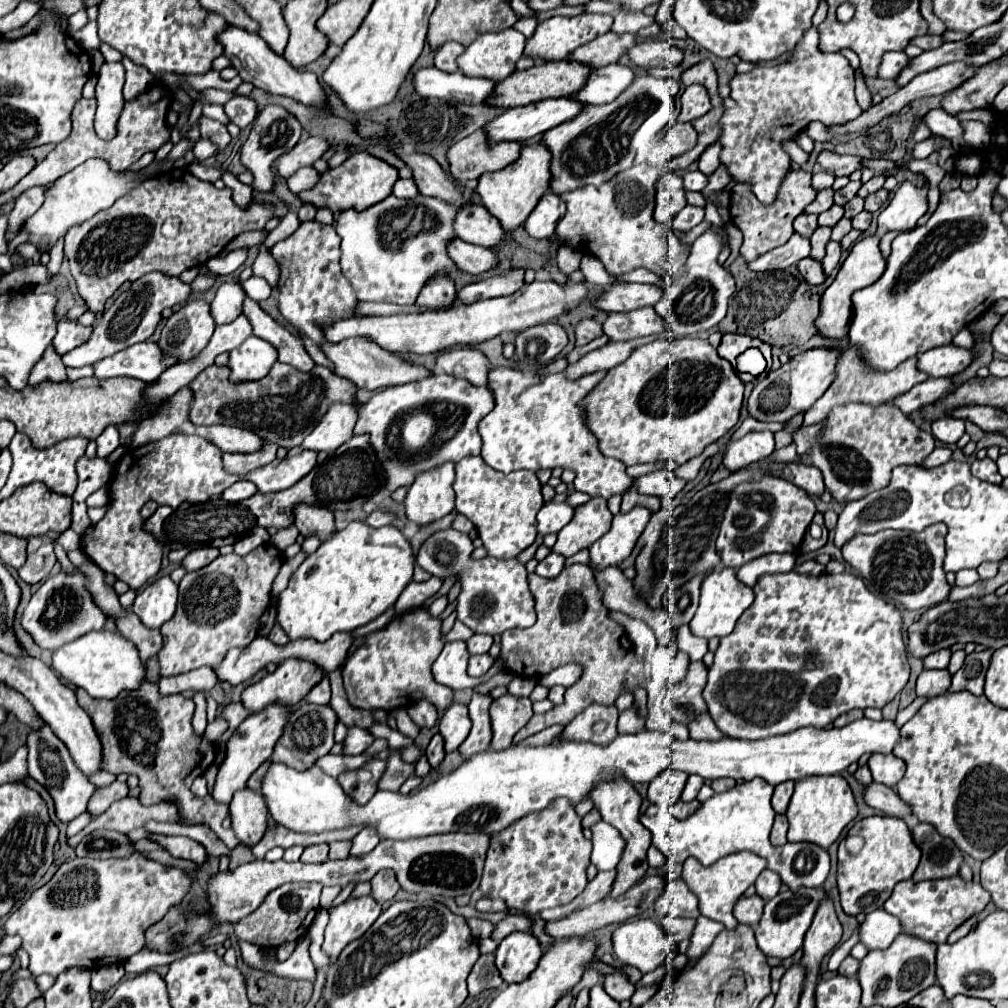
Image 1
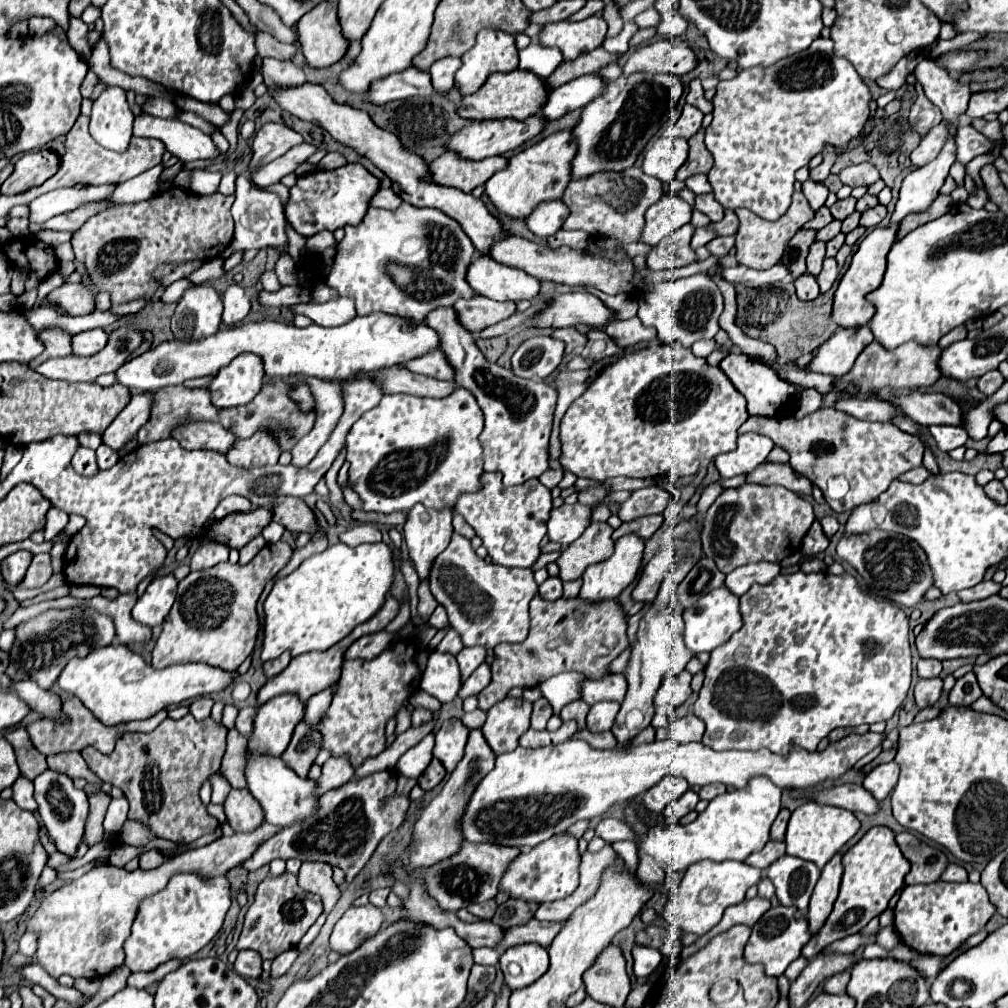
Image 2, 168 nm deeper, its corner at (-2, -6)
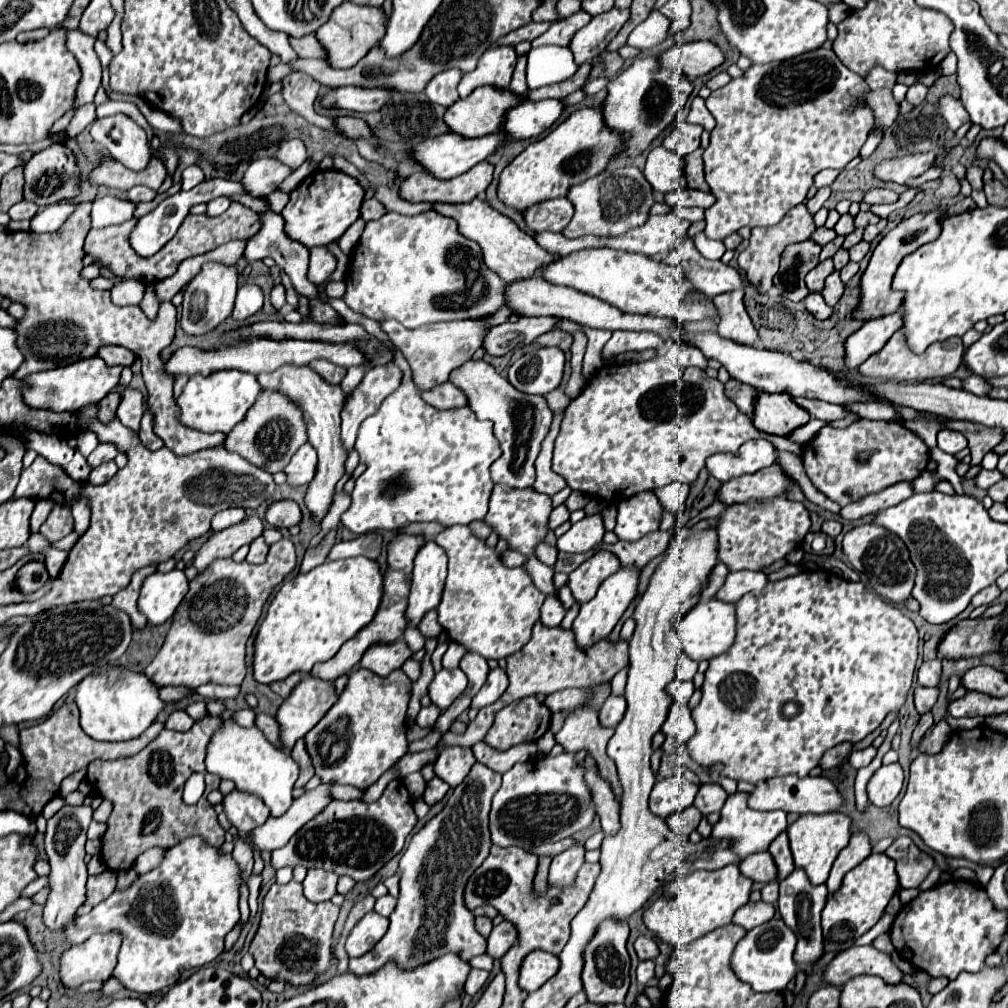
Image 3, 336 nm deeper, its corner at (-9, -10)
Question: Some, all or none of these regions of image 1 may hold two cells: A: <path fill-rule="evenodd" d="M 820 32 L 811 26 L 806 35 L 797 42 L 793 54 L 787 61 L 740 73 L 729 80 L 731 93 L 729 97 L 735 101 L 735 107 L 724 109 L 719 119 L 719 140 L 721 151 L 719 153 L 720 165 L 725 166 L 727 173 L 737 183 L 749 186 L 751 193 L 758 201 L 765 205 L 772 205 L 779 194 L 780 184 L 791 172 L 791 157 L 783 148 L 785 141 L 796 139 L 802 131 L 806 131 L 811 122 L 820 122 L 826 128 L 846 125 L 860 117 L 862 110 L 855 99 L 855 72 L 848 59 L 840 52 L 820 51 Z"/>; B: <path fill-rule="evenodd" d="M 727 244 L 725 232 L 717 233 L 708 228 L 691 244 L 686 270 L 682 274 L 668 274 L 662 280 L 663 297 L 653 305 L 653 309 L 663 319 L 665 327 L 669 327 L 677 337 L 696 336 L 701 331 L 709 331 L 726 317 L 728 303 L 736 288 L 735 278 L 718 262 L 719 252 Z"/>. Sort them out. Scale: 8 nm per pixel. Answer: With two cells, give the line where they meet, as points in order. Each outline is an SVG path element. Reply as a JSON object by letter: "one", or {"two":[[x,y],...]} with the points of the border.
{"A":"one","B":"one"}

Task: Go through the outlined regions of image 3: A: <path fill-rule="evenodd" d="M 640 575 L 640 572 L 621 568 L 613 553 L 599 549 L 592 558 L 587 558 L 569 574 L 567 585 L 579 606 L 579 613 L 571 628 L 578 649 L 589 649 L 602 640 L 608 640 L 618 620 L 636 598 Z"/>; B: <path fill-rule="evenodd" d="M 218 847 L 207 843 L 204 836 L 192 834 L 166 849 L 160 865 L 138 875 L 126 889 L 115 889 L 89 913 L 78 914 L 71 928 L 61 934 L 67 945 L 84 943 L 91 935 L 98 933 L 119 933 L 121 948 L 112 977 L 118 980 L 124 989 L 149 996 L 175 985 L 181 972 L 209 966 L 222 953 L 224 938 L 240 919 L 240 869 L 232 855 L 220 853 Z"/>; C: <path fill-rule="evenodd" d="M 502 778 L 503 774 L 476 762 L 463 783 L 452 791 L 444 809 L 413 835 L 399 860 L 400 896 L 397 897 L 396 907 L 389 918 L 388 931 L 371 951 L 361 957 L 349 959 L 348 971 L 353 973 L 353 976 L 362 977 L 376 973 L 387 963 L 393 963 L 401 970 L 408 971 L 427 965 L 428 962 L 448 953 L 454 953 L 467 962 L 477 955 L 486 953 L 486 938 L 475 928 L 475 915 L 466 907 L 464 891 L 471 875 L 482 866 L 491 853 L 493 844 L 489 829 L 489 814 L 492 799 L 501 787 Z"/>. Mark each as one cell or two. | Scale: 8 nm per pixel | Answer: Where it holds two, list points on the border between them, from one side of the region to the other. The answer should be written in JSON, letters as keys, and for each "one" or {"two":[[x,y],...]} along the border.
{"A":{"two":[[621,568],[611,574],[599,586],[592,598],[579,606]]},"B":"one","C":"one"}

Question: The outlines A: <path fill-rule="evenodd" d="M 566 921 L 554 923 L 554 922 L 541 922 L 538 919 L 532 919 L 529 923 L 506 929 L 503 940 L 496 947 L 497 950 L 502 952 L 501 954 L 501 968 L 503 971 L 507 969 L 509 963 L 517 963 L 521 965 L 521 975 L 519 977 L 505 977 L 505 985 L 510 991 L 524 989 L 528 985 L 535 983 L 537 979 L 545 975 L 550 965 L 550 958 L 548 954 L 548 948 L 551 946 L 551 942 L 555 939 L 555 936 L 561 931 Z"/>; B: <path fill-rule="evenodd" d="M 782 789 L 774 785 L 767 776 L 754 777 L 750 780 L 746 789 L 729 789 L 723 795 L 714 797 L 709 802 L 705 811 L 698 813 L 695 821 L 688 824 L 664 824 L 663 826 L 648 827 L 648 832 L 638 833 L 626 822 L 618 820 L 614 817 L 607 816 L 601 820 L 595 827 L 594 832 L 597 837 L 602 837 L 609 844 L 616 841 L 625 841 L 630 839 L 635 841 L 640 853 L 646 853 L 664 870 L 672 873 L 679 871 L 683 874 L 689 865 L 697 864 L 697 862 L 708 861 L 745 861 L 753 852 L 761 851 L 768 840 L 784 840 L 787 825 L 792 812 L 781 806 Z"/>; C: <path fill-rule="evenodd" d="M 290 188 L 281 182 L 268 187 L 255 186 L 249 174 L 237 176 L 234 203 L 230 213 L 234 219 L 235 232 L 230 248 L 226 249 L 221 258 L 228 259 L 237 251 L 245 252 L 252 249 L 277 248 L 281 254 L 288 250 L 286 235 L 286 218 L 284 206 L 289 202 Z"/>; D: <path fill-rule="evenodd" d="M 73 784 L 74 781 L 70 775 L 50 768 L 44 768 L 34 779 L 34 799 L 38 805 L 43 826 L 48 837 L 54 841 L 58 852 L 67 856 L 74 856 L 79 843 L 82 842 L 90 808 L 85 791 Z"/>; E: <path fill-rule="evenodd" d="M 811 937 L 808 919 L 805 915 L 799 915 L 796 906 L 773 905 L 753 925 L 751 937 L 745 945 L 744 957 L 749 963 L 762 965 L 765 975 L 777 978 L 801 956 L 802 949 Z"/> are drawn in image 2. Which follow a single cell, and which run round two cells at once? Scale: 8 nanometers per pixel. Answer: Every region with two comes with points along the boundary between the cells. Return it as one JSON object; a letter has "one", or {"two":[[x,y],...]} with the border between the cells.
{"A":{"two":[[547,948],[536,942],[525,942],[509,946],[502,952]]},"B":{"two":[[782,808],[771,823],[769,829],[770,839]]},"C":{"two":[[255,187],[274,192],[284,205]]},"D":"one","E":"one"}

